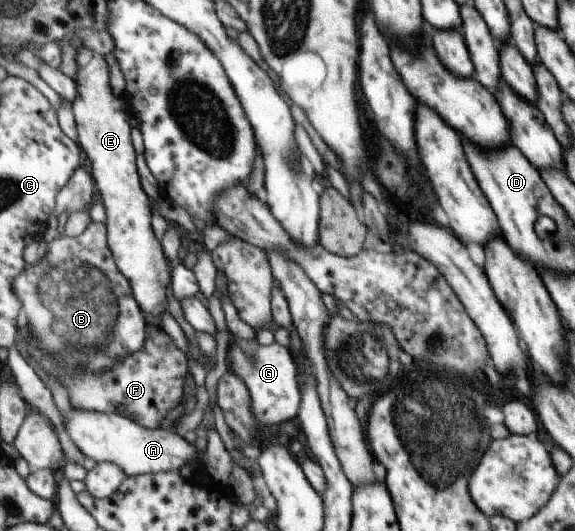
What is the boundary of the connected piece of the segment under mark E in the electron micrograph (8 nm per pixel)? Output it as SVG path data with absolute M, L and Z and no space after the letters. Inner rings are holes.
M83 47L78 51L77 62L79 72L76 81L79 96L72 102L72 106L79 134L78 142L90 161L91 170L96 178L100 198L107 214L109 246L112 247L117 266L120 267L119 272L123 273L132 283L137 302L141 302L140 309L144 311L144 319L150 322L150 326L156 326L157 323L151 323L151 320L163 310L165 286L169 282L169 272L167 272L167 264L165 264L161 246L151 232L149 202L147 202L147 196L143 194L143 190L139 186L139 178L137 178L137 155L135 155L135 148L131 142L130 116L133 114L126 98L120 98L113 92L112 73L106 55Z

